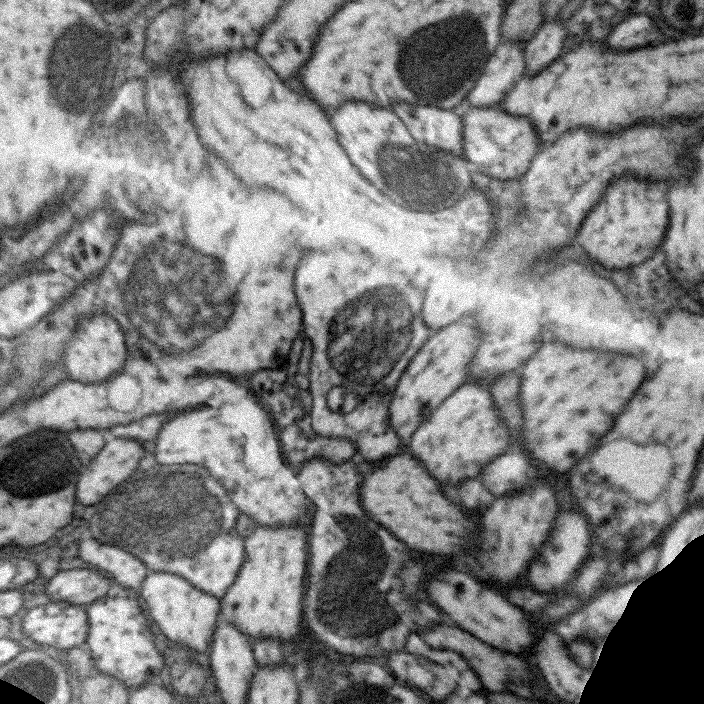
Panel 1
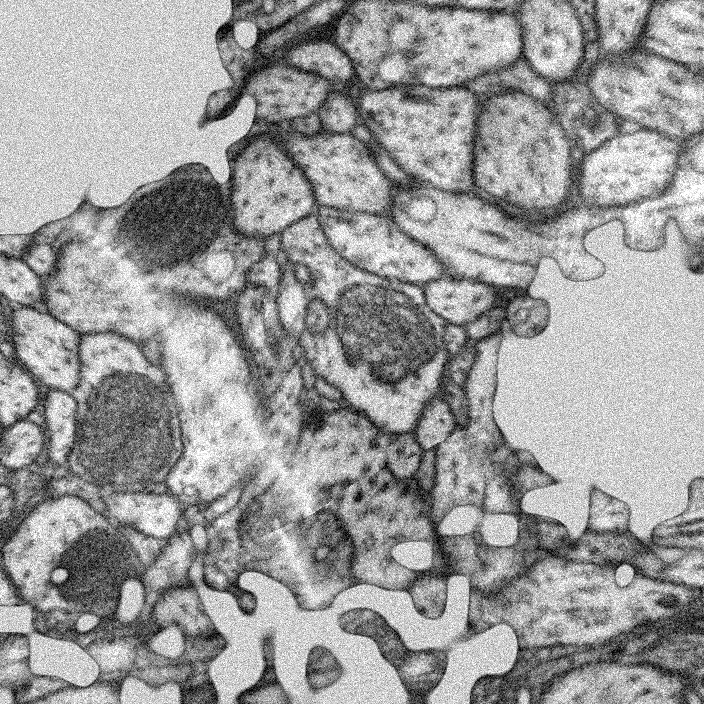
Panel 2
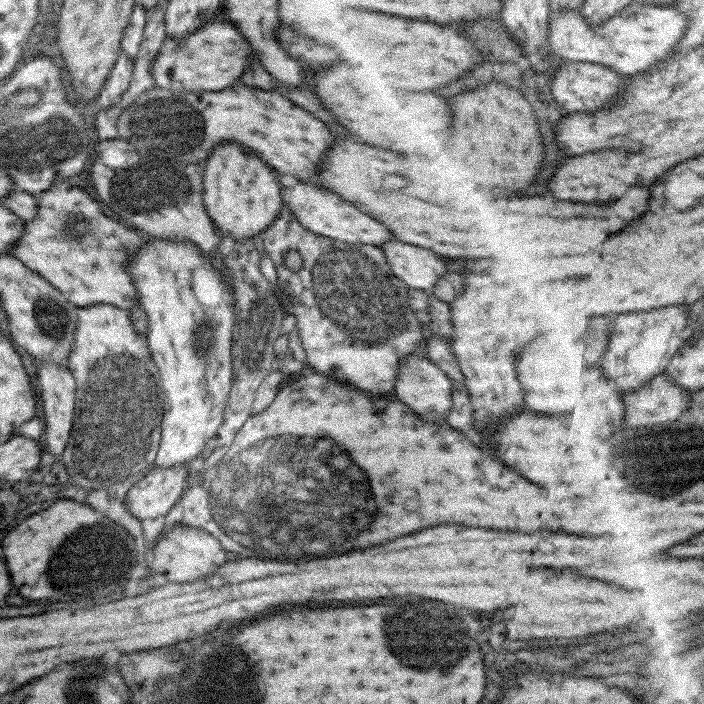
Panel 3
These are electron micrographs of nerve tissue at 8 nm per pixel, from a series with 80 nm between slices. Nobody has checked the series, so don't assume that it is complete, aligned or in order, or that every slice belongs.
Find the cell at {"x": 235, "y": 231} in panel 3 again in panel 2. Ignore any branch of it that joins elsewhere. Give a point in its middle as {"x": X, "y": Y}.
{"x": 271, "y": 193}

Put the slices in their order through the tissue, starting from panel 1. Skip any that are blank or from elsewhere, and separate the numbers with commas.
1, 2, 3

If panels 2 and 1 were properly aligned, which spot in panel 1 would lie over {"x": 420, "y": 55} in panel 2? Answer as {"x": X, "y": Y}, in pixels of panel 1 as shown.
{"x": 643, "y": 442}

